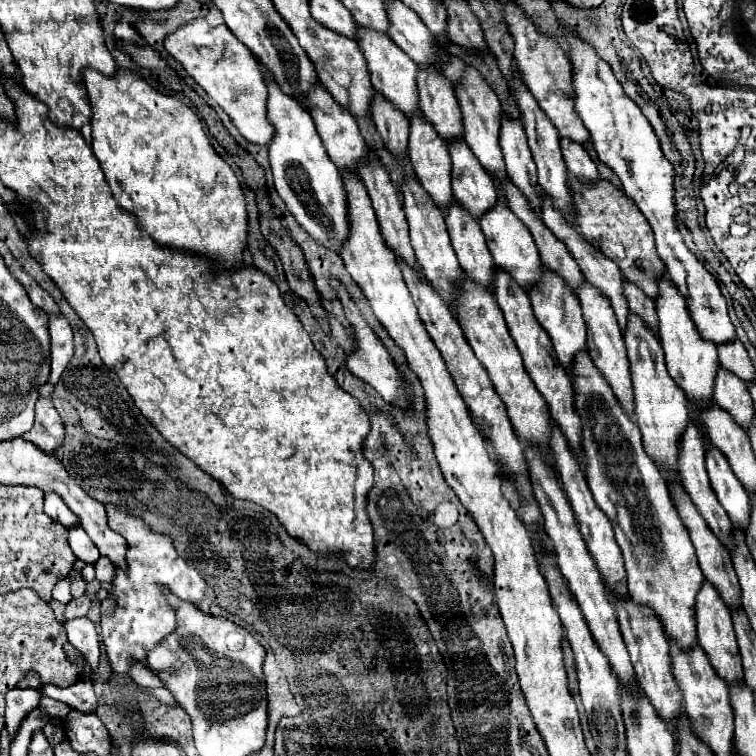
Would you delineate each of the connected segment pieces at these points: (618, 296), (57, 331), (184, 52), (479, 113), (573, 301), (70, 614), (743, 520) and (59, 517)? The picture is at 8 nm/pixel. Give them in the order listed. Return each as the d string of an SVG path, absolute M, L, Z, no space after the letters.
M544 195L542 213L544 213L544 217L542 217L542 219L544 219L544 225L568 247L570 255L576 259L576 263L580 263L580 271L584 271L586 281L588 281L590 285L594 285L594 287L610 301L610 307L614 309L614 315L616 315L616 319L618 319L618 325L620 325L620 329L624 331L624 327L626 327L626 323L628 323L630 309L628 309L628 299L626 299L626 295L624 295L624 277L622 277L620 269L616 267L616 263L612 263L612 261L610 261L608 257L604 257L598 249L594 249L592 245L588 245L586 239L578 233L576 227L568 227L568 225L564 223L564 219L560 217L560 213L552 207L552 201L550 201L546 195Z
M58 315L50 317L50 344L51 344L51 370L50 383L54 385L62 377L62 371L68 367L74 355L74 341L72 341L72 329L68 321Z
M194 19L166 37L164 49L178 59L188 75L226 111L246 141L260 147L272 141L272 123L268 123L268 111L264 111L268 99L264 73L252 51L248 51L226 25L210 25L206 19Z
M468 67L462 83L456 87L456 97L464 117L464 141L468 143L468 147L472 149L480 165L486 169L486 173L494 179L494 183L500 183L500 179L508 179L506 167L504 167L504 153L500 147L502 107L496 93L488 87L488 83L478 75L474 67Z
M542 267L542 271L544 271L542 281L538 285L534 285L528 291L528 295L530 295L532 307L534 307L536 319L540 321L540 325L546 329L546 333L552 339L554 353L556 353L560 365L566 369L568 375L572 375L572 363L574 363L576 355L586 349L586 323L582 319L580 301L574 295L574 291L562 279L556 279L556 275L546 271L544 267Z
M82 595L80 599L70 601L70 603L66 605L66 609L64 609L64 619L70 621L70 619L74 619L74 617L82 617L82 615L86 615L90 603L92 603L92 599L86 597L86 595Z
M712 447L712 451L706 451L706 469L710 475L712 489L720 505L726 509L730 521L738 529L746 531L750 521L750 511L752 511L750 497L746 489L742 487L742 483L732 473L726 457L716 447Z
M48 491L44 495L44 511L48 517L62 523L64 527L72 527L78 523L78 517L68 509L64 499L60 499L60 495L56 495L54 491Z

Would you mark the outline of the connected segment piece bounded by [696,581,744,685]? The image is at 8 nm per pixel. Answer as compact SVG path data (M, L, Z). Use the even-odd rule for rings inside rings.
M704 581L698 597L696 597L696 627L698 627L698 639L700 647L708 655L710 665L718 673L720 679L724 679L728 685L740 685L744 681L744 671L742 671L742 659L740 659L740 649L736 643L734 627L732 627L732 615L724 601L718 597L716 589Z

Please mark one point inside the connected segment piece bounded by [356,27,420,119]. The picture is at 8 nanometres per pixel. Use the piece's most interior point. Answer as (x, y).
(394, 75)

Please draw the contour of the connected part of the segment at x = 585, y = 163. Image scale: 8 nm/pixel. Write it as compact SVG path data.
M560 139L560 147L562 147L564 163L576 179L580 179L582 183L588 183L588 185L592 185L594 181L600 179L594 161L590 159L590 155L586 153L586 149L580 143L572 143L570 139Z

